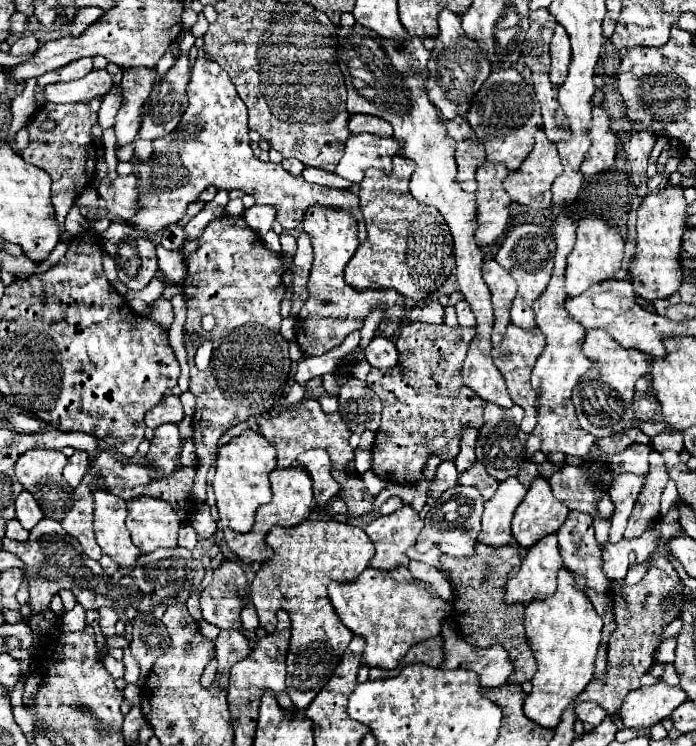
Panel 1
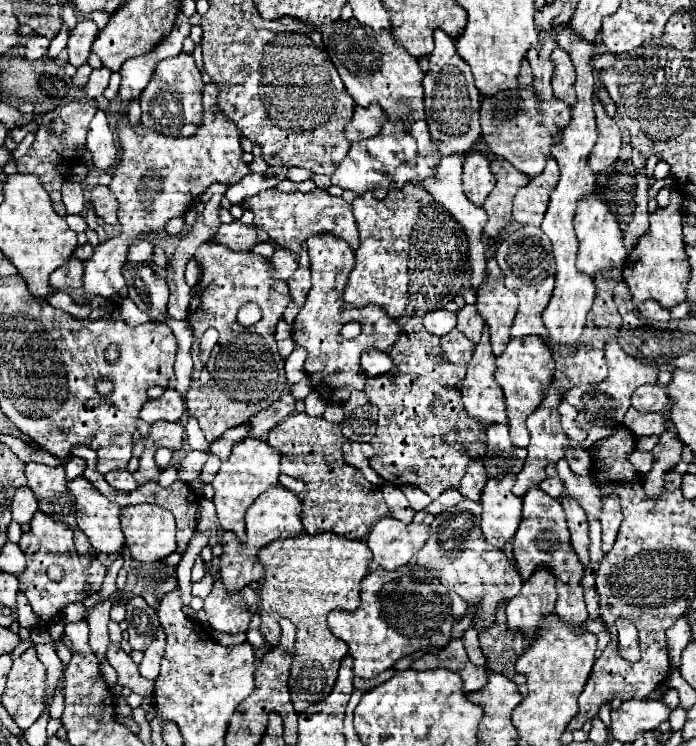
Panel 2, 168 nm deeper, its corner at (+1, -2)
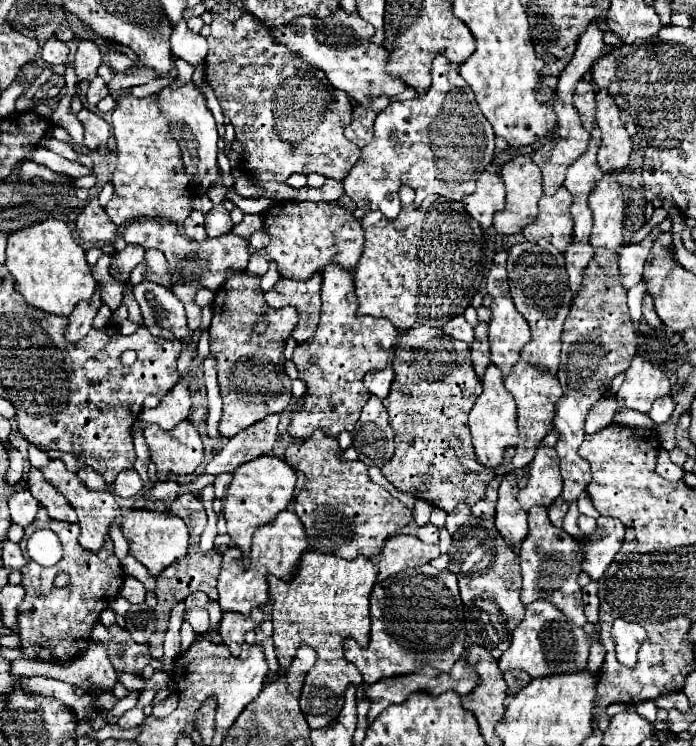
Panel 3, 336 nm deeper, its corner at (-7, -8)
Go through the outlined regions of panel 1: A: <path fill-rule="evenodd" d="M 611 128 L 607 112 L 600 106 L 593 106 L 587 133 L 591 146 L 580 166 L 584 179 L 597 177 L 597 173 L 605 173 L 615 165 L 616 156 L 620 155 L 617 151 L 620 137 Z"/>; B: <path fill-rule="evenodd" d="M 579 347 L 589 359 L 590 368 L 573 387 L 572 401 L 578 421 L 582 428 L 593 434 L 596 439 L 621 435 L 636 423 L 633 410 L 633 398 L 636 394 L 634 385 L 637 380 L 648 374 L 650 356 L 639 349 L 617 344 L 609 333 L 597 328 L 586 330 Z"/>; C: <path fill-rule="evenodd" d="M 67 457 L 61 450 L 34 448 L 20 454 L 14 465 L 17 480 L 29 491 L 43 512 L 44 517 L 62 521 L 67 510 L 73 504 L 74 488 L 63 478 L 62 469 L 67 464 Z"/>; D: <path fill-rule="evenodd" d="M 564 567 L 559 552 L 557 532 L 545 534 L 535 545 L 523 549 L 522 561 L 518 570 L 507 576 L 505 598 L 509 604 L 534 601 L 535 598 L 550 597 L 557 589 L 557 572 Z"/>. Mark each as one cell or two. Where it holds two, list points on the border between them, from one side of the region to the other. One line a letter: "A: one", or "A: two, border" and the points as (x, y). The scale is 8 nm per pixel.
A: one
B: one
C: one
D: one

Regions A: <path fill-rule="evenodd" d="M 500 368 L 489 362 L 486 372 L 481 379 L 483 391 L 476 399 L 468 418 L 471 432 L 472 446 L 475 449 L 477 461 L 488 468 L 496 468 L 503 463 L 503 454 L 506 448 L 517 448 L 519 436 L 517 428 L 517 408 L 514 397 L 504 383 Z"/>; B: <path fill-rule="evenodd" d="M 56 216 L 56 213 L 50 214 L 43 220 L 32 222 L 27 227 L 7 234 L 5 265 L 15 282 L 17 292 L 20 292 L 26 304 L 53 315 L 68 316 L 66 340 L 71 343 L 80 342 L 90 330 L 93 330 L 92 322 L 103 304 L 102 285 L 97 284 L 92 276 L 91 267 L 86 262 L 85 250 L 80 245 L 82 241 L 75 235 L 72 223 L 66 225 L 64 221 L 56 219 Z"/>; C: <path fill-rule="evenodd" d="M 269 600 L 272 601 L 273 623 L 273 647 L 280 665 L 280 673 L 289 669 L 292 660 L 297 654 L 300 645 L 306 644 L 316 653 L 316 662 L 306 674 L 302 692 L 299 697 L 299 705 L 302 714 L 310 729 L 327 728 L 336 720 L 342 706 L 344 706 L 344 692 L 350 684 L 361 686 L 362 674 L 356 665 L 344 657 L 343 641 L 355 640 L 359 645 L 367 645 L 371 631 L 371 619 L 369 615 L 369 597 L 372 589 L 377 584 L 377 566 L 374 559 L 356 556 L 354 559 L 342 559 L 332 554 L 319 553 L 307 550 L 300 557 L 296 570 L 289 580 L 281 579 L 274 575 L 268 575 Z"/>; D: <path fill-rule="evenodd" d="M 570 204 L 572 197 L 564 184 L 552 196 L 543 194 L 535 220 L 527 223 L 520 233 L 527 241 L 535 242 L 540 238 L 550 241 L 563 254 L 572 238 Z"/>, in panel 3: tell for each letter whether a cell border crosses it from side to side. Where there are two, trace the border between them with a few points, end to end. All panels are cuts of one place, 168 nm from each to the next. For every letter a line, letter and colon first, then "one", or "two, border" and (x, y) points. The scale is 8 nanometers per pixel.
A: one
B: two, border (97, 284), (90, 298), (82, 299), (69, 316)
C: one
D: one

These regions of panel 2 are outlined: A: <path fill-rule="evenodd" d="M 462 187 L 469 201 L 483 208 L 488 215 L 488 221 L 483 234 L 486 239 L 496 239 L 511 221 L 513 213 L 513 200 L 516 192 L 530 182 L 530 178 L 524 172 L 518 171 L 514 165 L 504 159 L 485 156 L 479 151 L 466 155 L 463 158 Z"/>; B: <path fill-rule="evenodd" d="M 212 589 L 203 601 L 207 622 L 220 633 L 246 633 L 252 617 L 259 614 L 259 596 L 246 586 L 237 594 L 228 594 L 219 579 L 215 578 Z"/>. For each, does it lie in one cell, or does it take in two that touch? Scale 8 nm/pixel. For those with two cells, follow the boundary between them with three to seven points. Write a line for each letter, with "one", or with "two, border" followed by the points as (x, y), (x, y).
A: two, border (490, 159), (488, 165), (496, 181), (483, 201), (483, 207)
B: one

